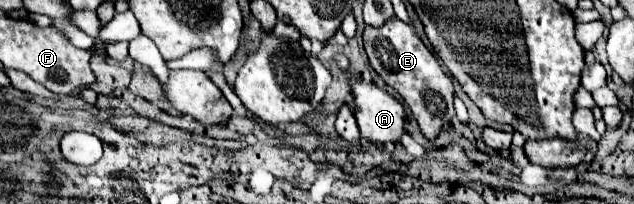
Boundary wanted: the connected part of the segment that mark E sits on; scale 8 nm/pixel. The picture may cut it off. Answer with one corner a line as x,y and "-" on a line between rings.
399,18
389,20
389,24
385,24
383,28
365,26
363,42
373,70
383,78
387,86
399,92
399,96
411,108
423,136
433,142
443,126
451,124
451,120
455,118
453,78
439,66
433,52
429,52
427,46
419,40
413,26
401,22

